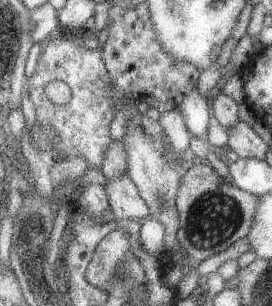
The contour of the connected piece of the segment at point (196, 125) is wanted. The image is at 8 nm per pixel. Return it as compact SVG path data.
M196 86L182 98L178 107L190 136L204 141L211 108L205 97L197 93Z

